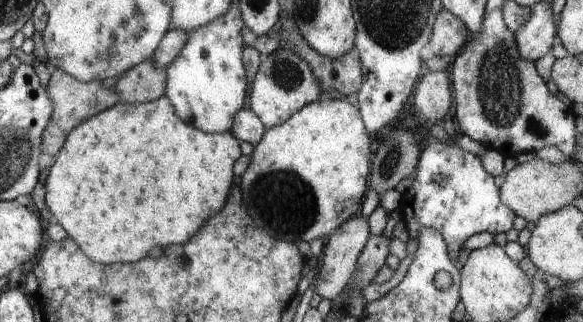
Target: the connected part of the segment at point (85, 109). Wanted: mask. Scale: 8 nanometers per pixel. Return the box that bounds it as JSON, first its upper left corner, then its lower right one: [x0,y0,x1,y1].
[43,69,119,156]

